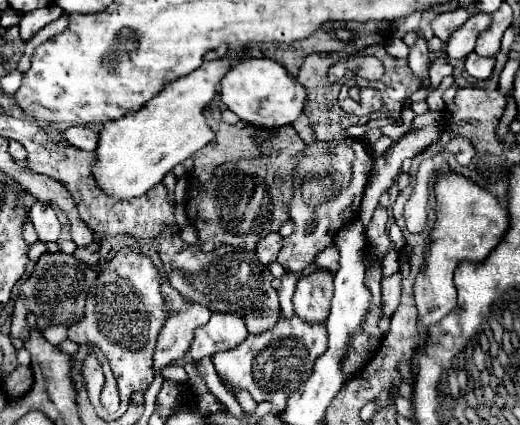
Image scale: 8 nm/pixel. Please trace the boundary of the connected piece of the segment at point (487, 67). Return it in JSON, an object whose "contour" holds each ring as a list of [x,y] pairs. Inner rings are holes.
{"contour":[[[474,51],[465,60],[465,70],[475,80],[487,80],[487,78],[491,78],[493,66],[495,66],[495,58],[483,60],[483,56],[479,56]]]}

